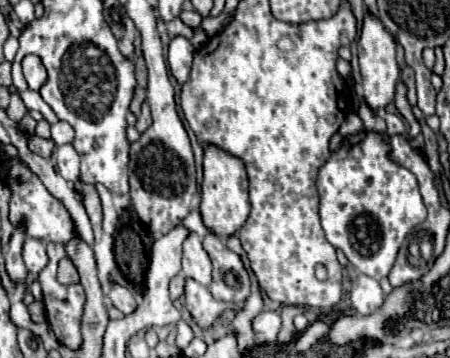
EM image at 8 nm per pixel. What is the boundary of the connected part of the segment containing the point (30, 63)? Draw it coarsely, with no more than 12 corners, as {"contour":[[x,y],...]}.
{"contour":[[28,54],[22,68],[30,90],[46,82],[46,68],[38,56]]}

